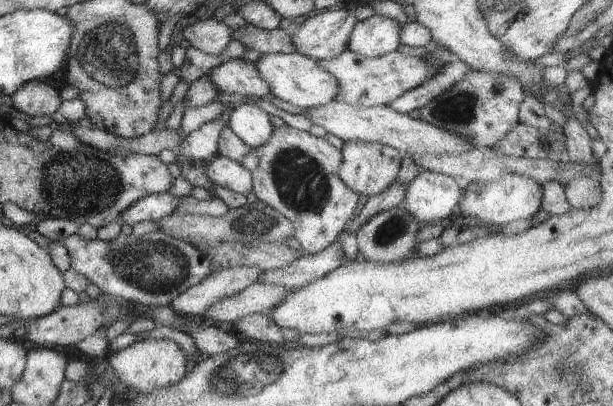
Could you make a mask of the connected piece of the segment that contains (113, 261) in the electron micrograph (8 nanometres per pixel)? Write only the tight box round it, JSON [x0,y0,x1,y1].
[59,229,212,307]

